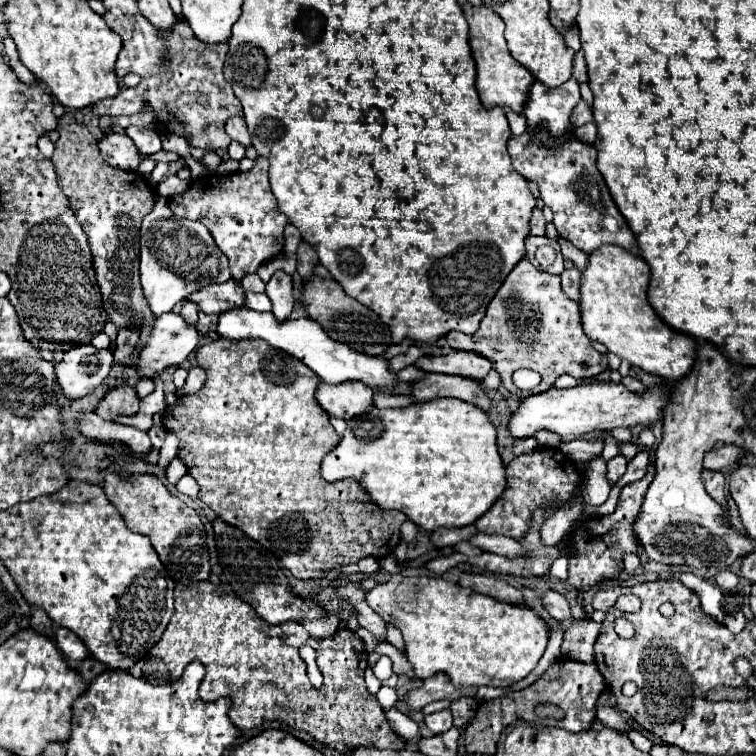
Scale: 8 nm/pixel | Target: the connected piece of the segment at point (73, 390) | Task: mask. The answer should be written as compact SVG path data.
M90 343L74 345L66 351L64 359L56 365L56 377L62 393L70 399L78 399L100 387L114 365L112 353L112 347L96 349Z

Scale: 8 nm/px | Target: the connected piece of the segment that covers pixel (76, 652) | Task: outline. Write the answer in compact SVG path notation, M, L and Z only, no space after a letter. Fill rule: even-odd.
M60 627L56 631L56 645L60 647L60 651L70 659L70 661L82 661L86 659L90 653L86 651L86 645L78 639L78 635L74 635L70 629Z

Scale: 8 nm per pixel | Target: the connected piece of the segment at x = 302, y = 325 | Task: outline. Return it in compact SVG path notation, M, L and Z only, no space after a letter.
M236 307L236 309L220 313L218 333L230 341L264 339L270 347L282 349L282 351L290 353L292 357L300 359L324 383L330 383L330 385L338 385L344 381L362 381L368 387L372 387L374 391L384 391L384 393L392 393L394 387L398 385L398 375L394 371L390 371L388 361L384 357L374 359L372 355L362 355L362 353L354 351L350 345L346 345L342 341L330 339L330 335L322 329L322 325L310 321L308 317L302 317L296 321L286 319L280 323L278 319L274 319L272 313L258 313L248 307Z

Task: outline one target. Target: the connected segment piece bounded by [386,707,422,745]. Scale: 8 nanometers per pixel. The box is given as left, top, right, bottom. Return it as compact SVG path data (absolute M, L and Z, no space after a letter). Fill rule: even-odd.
M388 709L386 711L386 717L388 717L388 723L390 723L390 727L406 741L406 743L412 743L412 745L416 745L418 741L420 741L420 729L418 729L418 725L408 717L408 715L404 715L404 713L400 713L398 709Z

